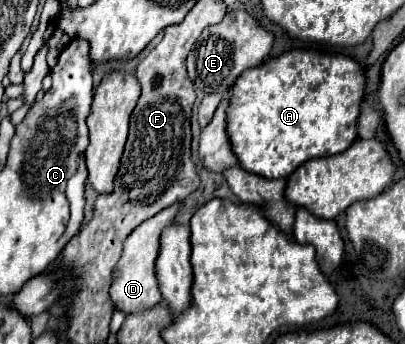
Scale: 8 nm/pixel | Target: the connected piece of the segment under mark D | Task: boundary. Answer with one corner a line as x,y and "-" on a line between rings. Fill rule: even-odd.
179,204
155,214
155,218
149,218
143,224
139,224
125,240
125,250
121,254
119,264
115,266
113,284
111,284
111,302
115,304
115,310
121,310
129,316
129,314
149,310
161,302
157,278
155,278
155,260
159,254
159,236
163,232
163,228
167,228
169,224
175,222
177,212
179,212

